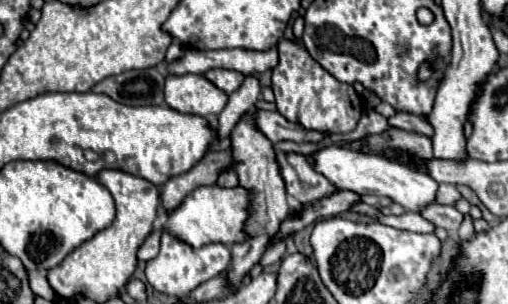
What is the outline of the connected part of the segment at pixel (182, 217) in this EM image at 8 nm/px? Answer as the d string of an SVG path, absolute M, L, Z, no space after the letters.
M197 187L185 197L185 201L167 215L165 229L171 231L177 239L189 243L191 247L203 247L209 243L235 245L245 239L245 219L249 219L249 191L245 187Z

